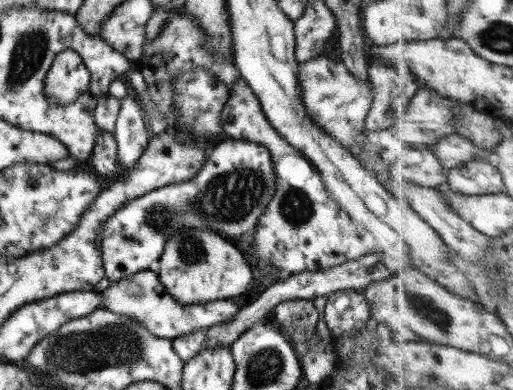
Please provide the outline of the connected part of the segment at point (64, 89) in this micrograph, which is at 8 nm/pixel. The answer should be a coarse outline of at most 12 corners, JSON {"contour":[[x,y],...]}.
{"contour":[[73,50],[45,76],[45,96],[65,105],[81,98],[90,72]]}

